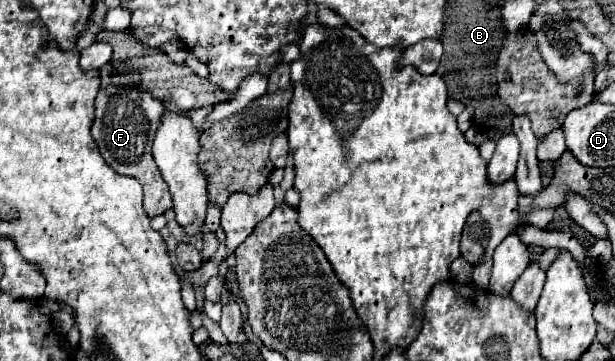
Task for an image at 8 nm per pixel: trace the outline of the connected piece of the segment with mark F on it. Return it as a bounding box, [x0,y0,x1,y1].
[91,86,173,218]

